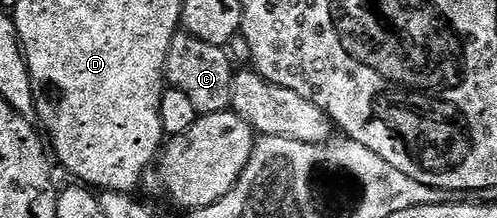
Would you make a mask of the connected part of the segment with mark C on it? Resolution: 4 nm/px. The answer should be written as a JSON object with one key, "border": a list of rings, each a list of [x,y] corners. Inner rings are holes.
{"border":[[[176,32],[173,44],[169,44],[169,56],[165,60],[163,73],[170,89],[185,92],[185,96],[189,96],[196,115],[231,110],[233,80],[237,70],[224,47],[205,44],[205,40],[197,40],[197,36],[186,32]]]}

